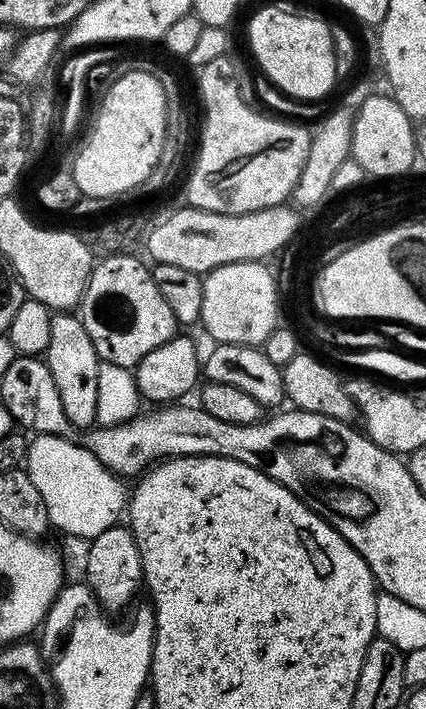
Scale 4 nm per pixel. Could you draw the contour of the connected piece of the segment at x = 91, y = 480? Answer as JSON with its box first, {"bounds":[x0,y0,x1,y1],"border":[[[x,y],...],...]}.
{"bounds":[26,434,126,538],"border":[[[36,434],[28,440],[28,458],[26,471],[34,482],[35,489],[42,494],[49,514],[49,522],[53,529],[65,532],[68,536],[85,536],[91,538],[102,534],[102,530],[113,527],[117,523],[116,515],[126,508],[126,492],[124,496],[125,481],[121,477],[104,468],[102,462],[90,449],[79,443],[71,444],[70,439],[59,434]]]}

